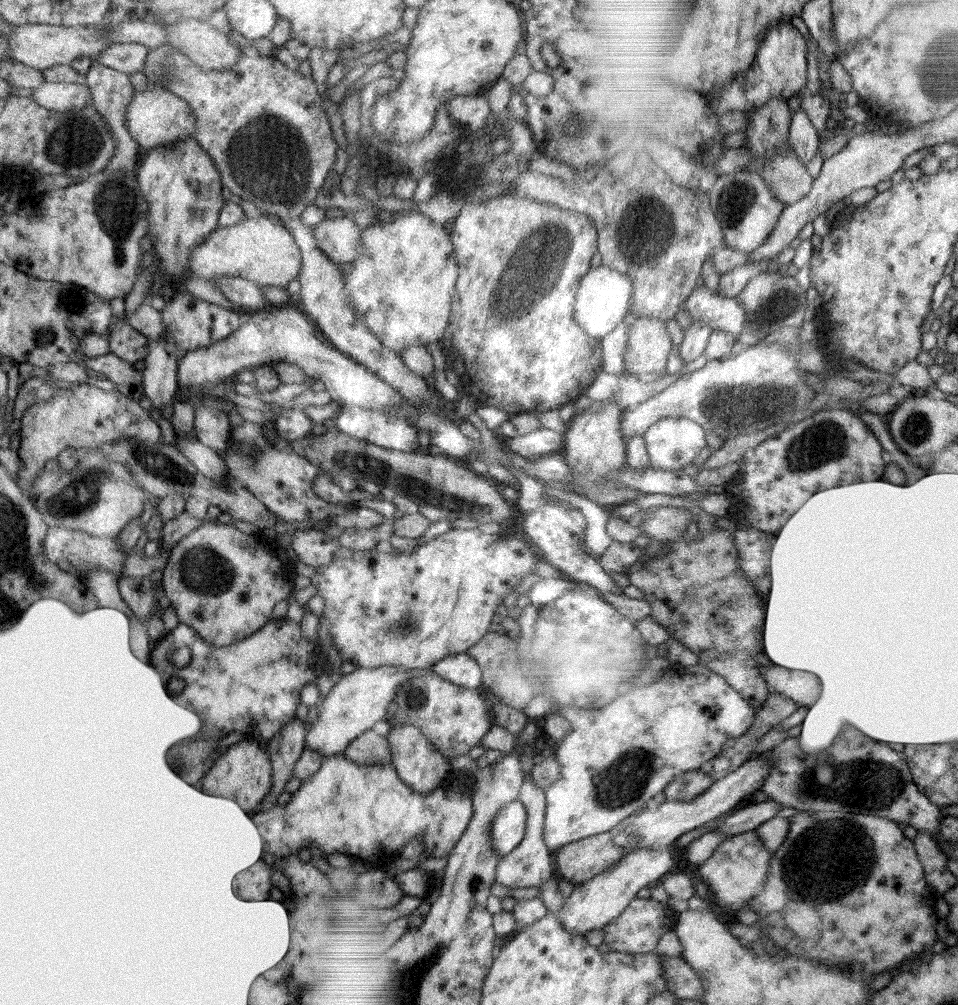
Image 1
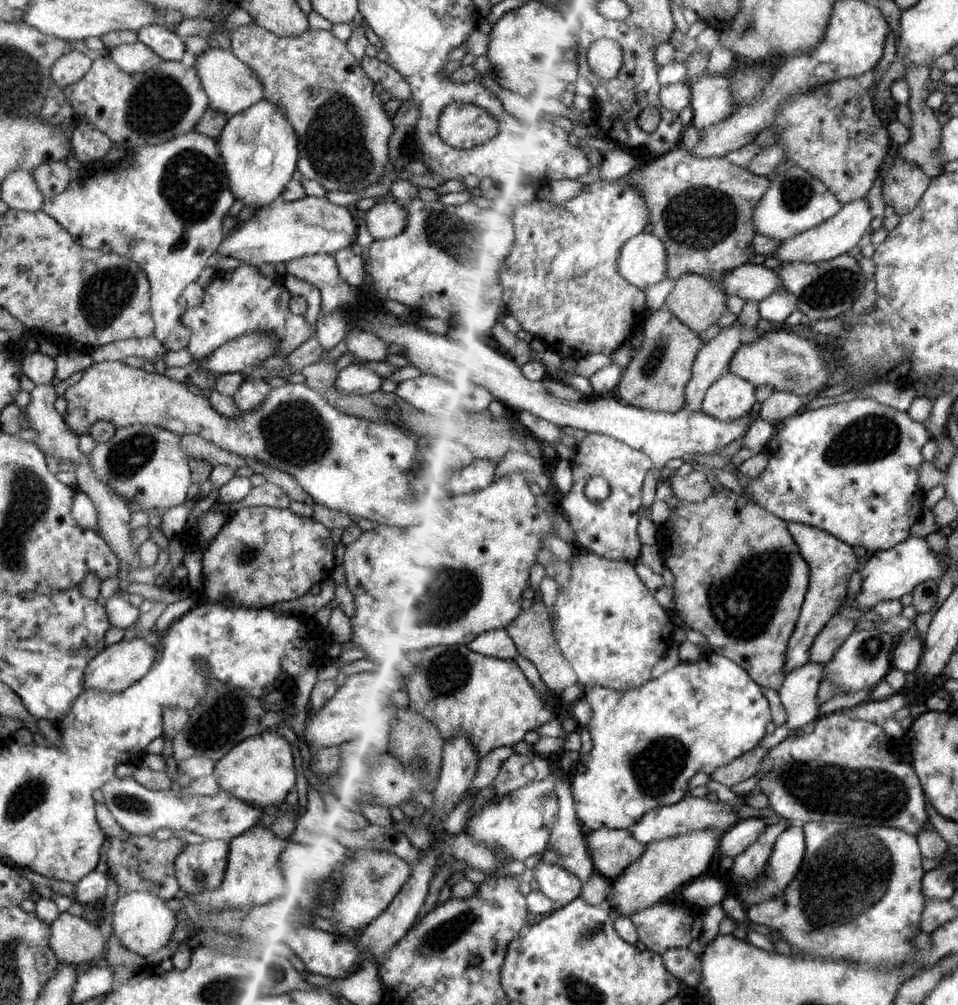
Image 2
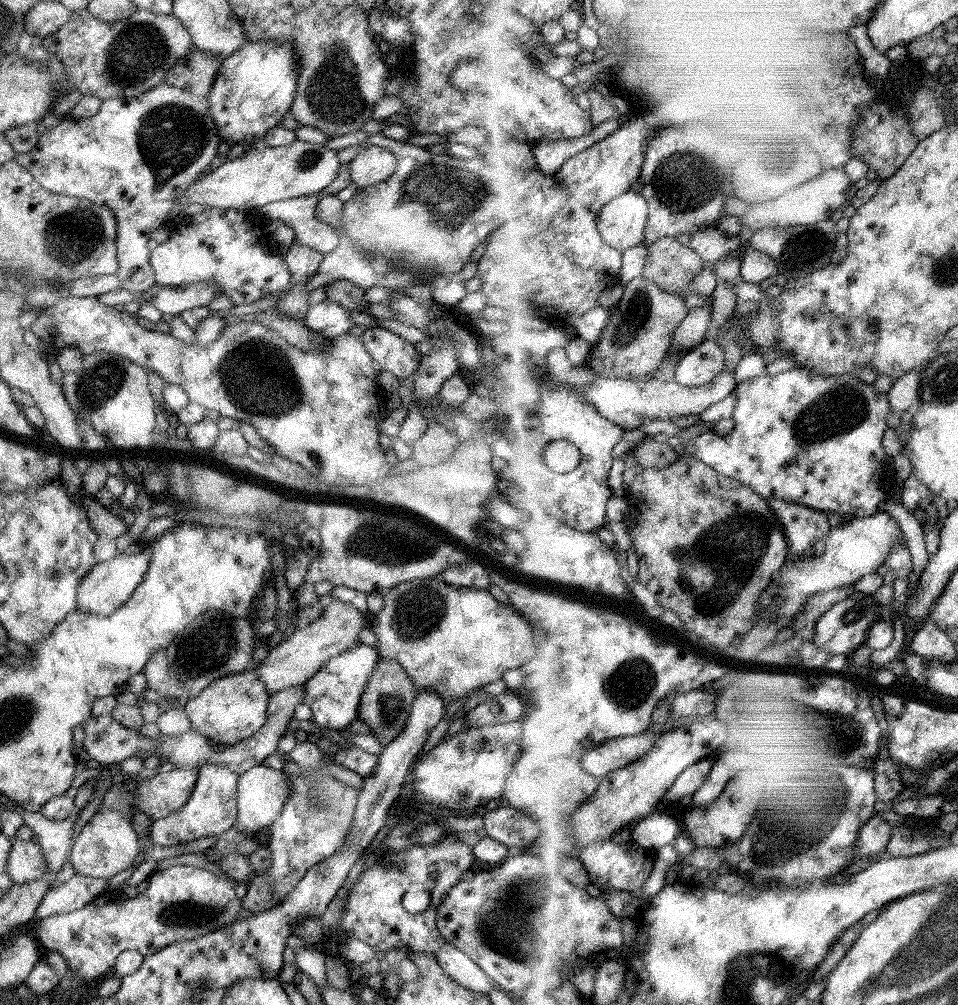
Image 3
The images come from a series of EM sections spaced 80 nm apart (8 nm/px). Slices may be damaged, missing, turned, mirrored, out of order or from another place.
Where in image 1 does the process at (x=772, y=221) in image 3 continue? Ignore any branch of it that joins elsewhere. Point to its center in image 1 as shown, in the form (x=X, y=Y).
(x=868, y=158)

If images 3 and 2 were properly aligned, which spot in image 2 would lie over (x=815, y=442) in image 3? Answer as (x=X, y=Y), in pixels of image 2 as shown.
(x=845, y=474)

